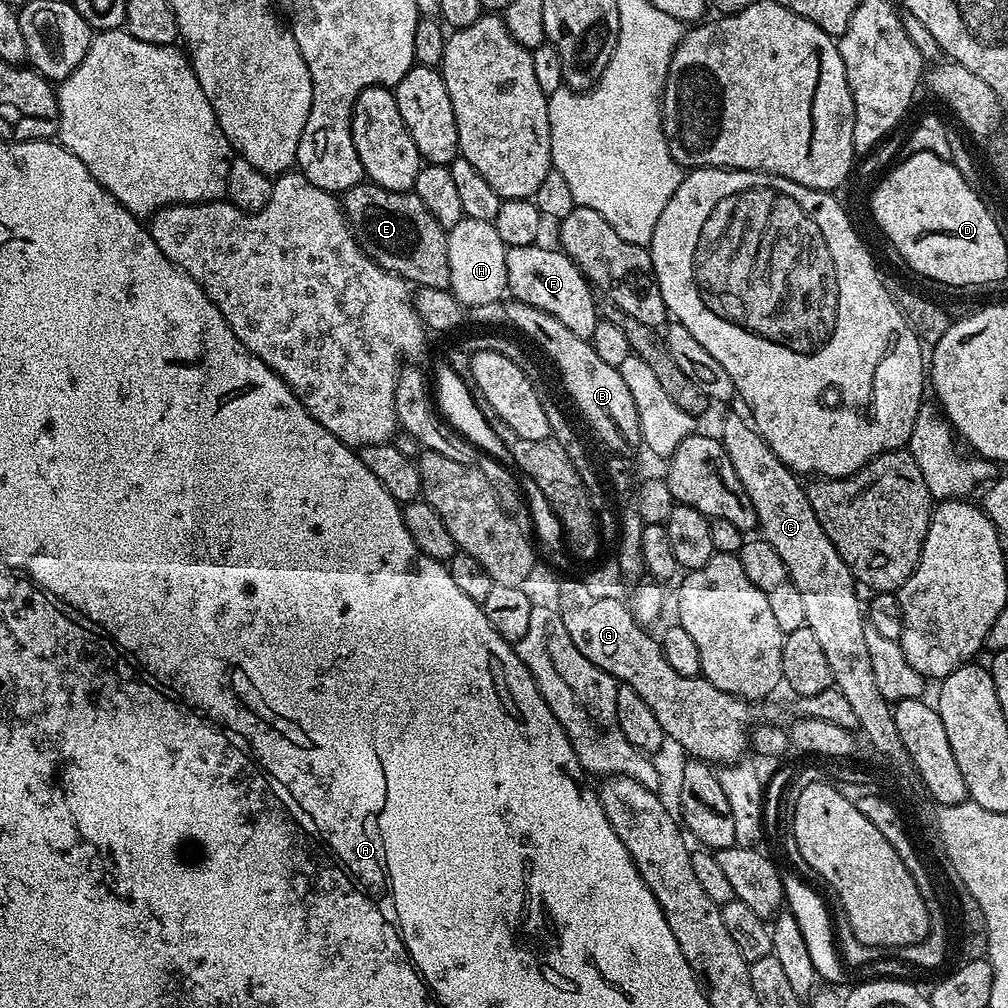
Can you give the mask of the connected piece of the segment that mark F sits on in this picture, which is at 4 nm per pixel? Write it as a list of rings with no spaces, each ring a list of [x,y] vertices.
[[[534,243],[507,249],[507,291],[515,299],[554,314],[554,318],[558,318],[558,322],[563,322],[568,329],[574,330],[574,334],[585,338],[592,337],[598,319],[598,300],[592,285],[585,280],[580,267],[570,257],[555,247],[540,247],[539,243]]]

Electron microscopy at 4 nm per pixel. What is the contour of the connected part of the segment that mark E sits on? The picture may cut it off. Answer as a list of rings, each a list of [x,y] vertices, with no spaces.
[[[361,182],[343,193],[342,207],[345,216],[348,217],[349,226],[355,232],[357,240],[360,241],[360,247],[375,264],[382,266],[382,270],[393,272],[395,276],[401,276],[413,286],[445,289],[449,287],[451,276],[447,254],[448,233],[433,218],[430,210],[422,206],[422,198],[418,198],[415,191],[395,192],[371,182]]]

